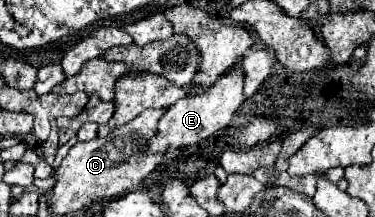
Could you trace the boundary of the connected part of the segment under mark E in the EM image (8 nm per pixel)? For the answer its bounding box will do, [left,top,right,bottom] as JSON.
[149,63,245,153]

